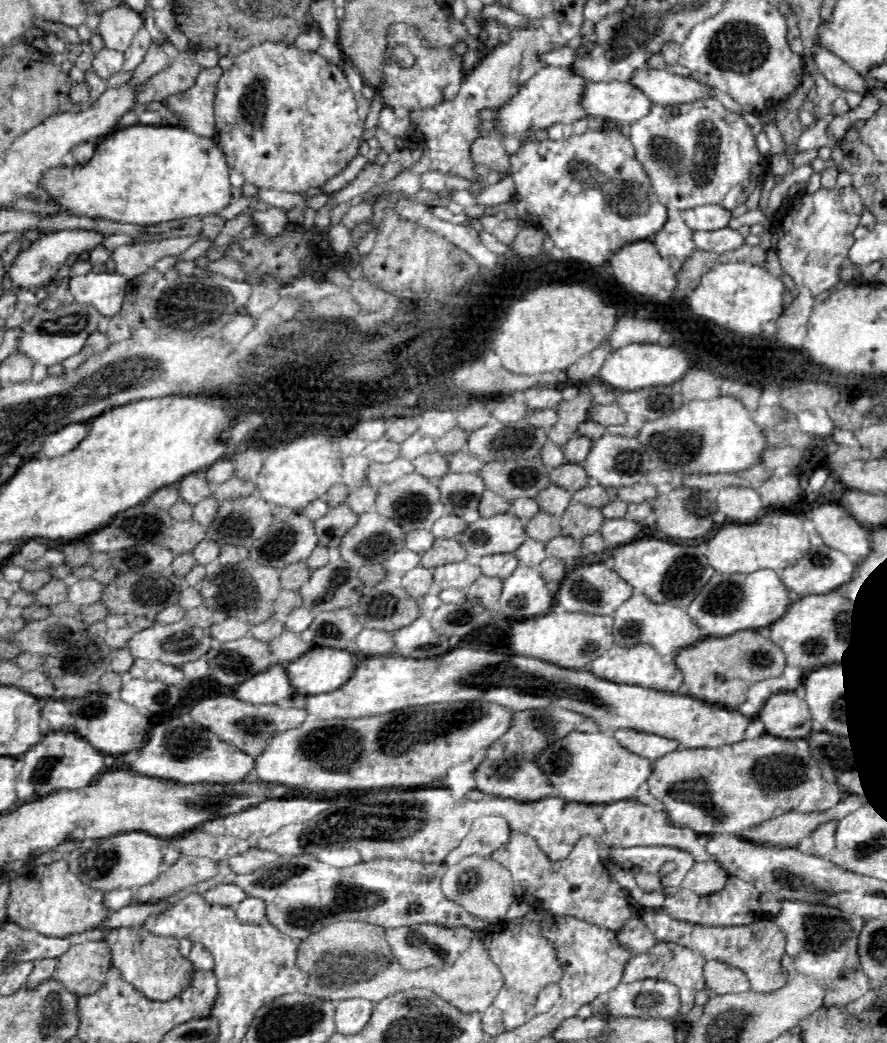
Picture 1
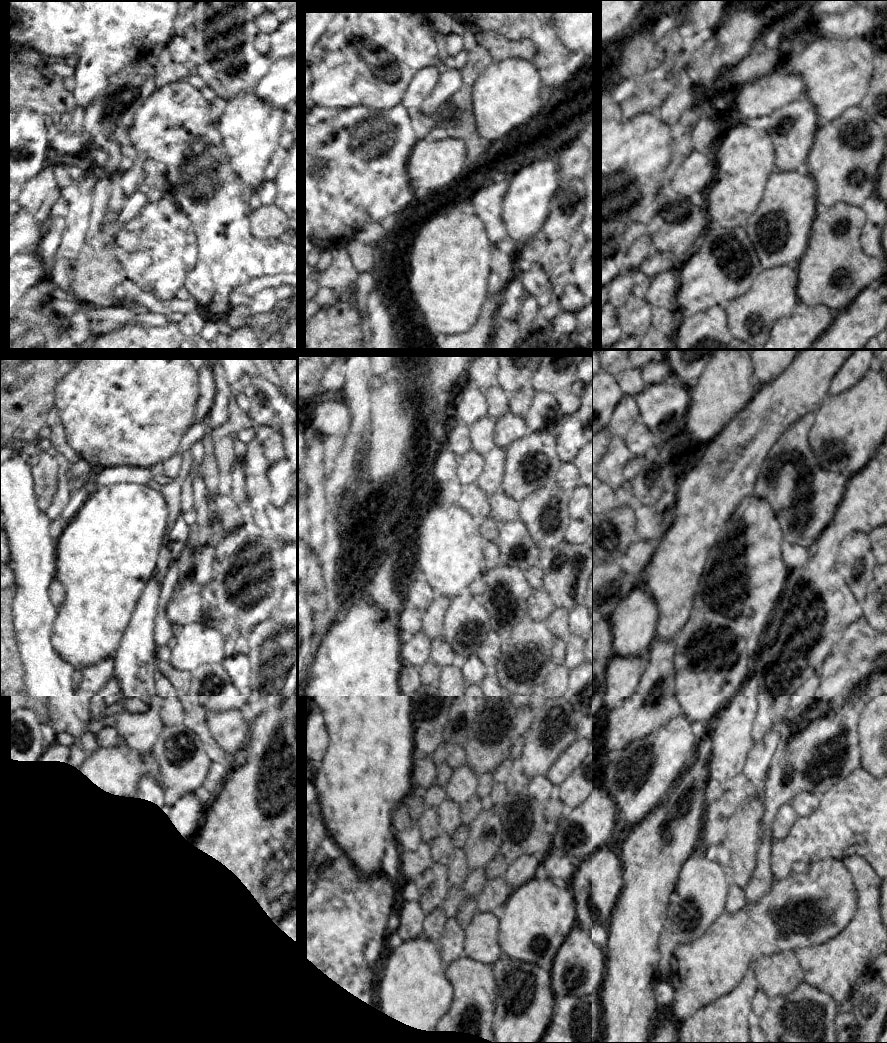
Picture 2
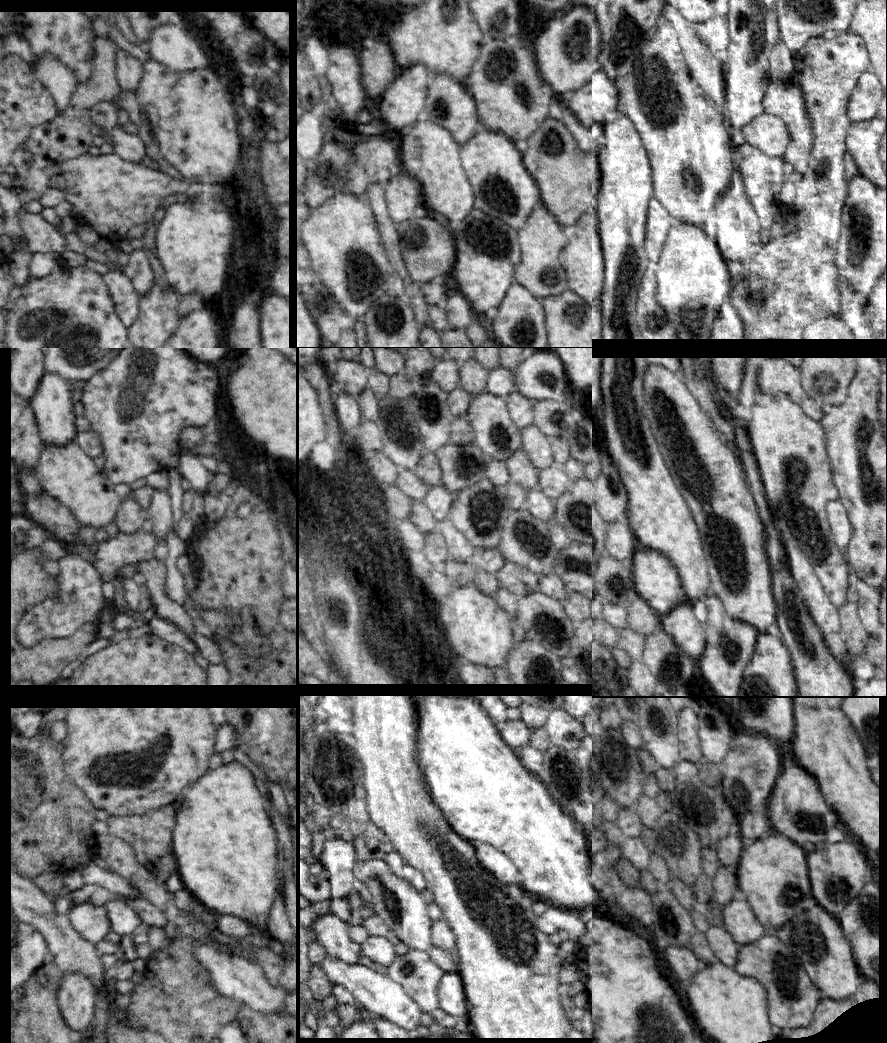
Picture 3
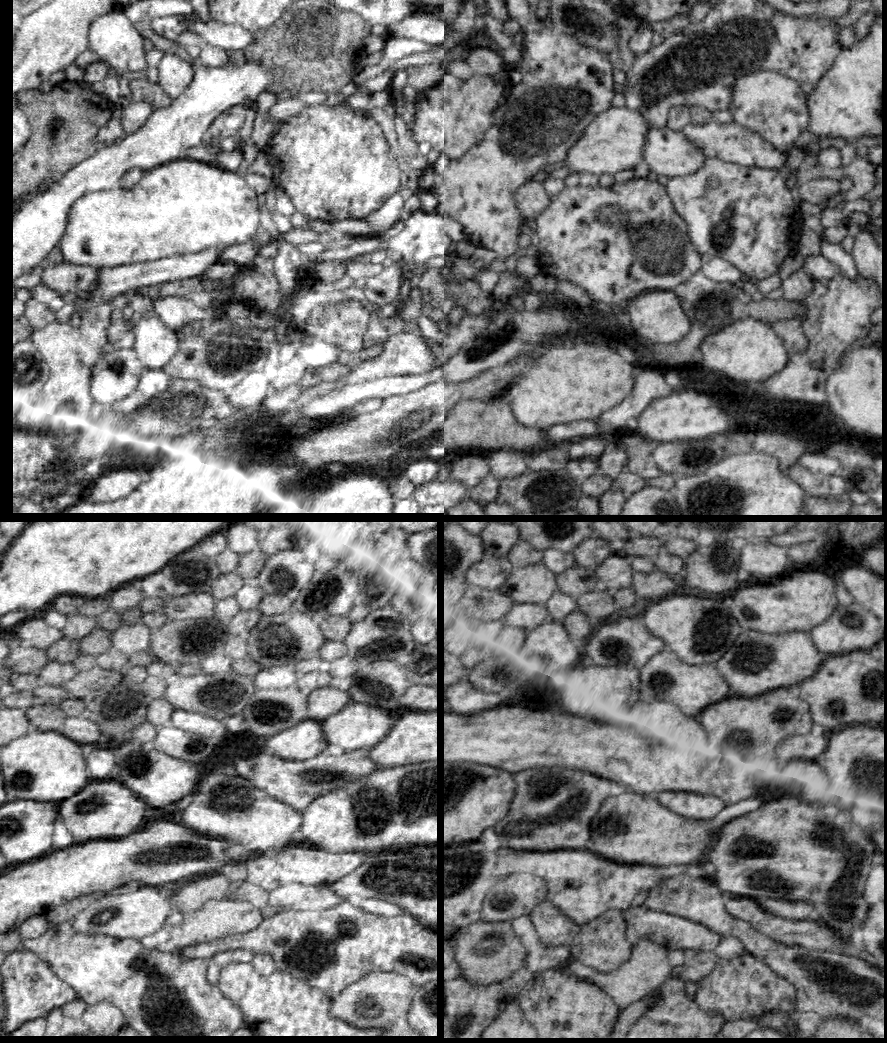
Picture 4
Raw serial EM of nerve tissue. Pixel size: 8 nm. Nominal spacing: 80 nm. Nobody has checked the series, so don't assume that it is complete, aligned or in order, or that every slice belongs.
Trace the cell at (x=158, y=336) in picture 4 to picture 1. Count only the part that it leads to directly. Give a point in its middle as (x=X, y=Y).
(x=106, y=292)

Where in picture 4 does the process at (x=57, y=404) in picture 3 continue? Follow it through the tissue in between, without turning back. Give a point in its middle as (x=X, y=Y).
(x=666, y=152)

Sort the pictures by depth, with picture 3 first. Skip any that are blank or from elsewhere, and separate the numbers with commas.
3, 1, 2, 4

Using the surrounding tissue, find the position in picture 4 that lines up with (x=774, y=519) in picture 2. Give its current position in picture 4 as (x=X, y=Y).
(x=513, y=801)

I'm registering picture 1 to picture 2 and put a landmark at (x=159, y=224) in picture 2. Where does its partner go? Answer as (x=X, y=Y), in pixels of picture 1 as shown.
(x=445, y=60)

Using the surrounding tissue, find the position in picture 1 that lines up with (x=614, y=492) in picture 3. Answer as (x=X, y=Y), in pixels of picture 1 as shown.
(x=411, y=644)

